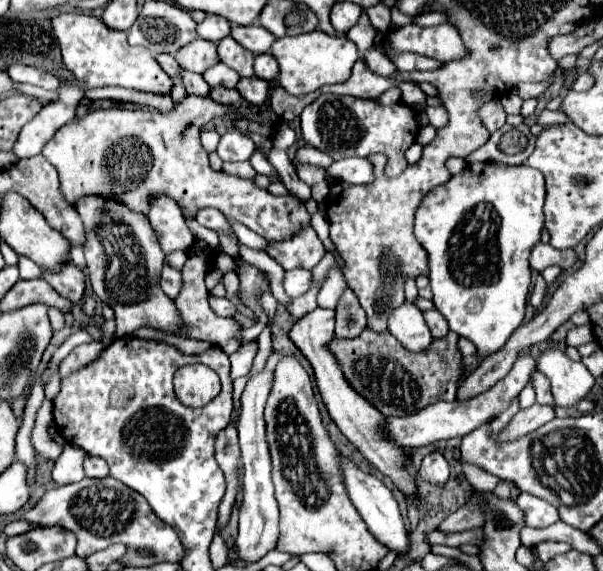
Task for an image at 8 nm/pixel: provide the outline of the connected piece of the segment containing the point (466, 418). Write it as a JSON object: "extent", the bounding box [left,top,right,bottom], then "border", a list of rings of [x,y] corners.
{"extent":[387,352,535,446],"border":[[[523,352],[513,370],[499,380],[495,386],[491,386],[491,390],[467,400],[467,402],[437,402],[431,404],[427,408],[423,408],[421,412],[413,414],[413,416],[405,416],[405,418],[387,418],[387,430],[391,434],[391,438],[399,444],[399,446],[427,446],[431,442],[437,440],[449,440],[449,438],[463,438],[465,434],[471,434],[475,428],[483,426],[485,422],[491,422],[493,418],[497,418],[503,410],[507,410],[507,406],[511,406],[511,402],[519,396],[519,392],[527,386],[529,382],[529,374],[535,370],[535,360]]]}

